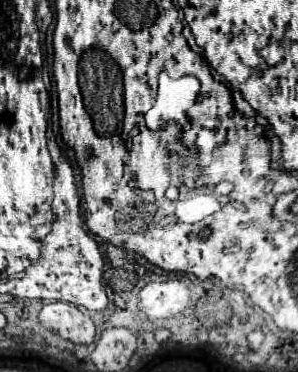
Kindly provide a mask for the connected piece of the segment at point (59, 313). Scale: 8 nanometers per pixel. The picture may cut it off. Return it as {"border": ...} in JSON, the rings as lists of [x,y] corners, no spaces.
{"border":[[[49,303],[41,309],[39,321],[45,329],[51,329],[59,333],[63,339],[77,343],[77,345],[89,345],[95,339],[95,323],[89,315],[81,313],[71,303]]]}

